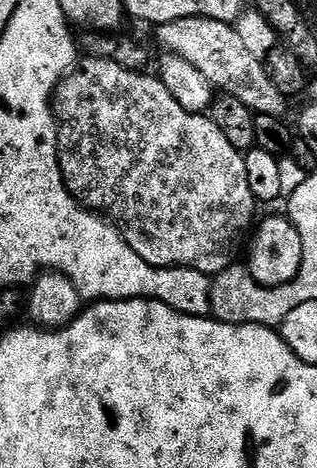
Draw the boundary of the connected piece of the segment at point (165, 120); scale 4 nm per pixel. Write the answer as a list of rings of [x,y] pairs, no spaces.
[[[89,59],[85,66],[74,68],[68,75],[62,77],[55,94],[55,116],[57,118],[57,154],[61,164],[61,174],[65,180],[67,191],[80,205],[92,209],[98,215],[104,215],[112,224],[117,226],[121,237],[139,255],[139,259],[146,261],[157,269],[197,269],[200,273],[216,275],[238,260],[237,257],[247,245],[247,238],[254,228],[253,216],[259,210],[259,203],[251,195],[251,186],[247,184],[247,163],[245,154],[240,153],[231,142],[223,136],[223,131],[215,127],[215,123],[208,115],[189,113],[167,91],[160,76],[145,77],[144,72],[132,73],[122,65],[108,59]]]

